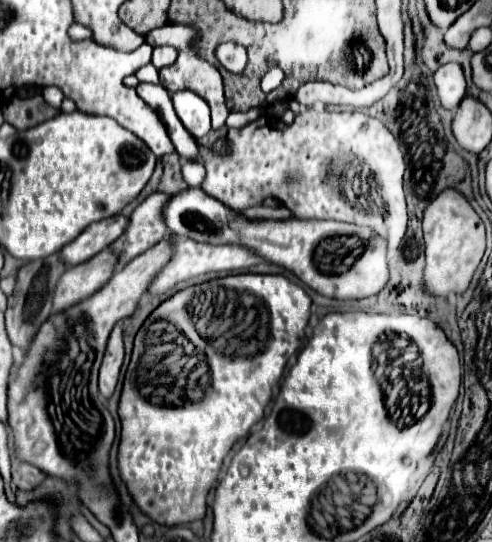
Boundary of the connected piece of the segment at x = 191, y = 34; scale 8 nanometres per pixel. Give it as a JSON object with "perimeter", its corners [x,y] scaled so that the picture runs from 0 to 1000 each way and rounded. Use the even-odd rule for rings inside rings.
{"perimeter":[[[358,46],[362,50],[362,109],[354,120],[346,124],[333,124],[325,131],[325,149],[329,157],[341,164],[341,168],[362,168],[362,164],[386,164],[394,172],[402,172],[411,183],[419,183],[419,190],[427,194],[431,201],[431,238],[447,238],[463,216],[463,197],[459,197],[459,186],[455,186],[455,161],[451,161],[451,138],[447,131],[427,120],[419,109],[411,109],[411,101],[402,98],[402,90],[386,87],[386,72],[402,72],[402,54],[390,50],[390,46]]]}

